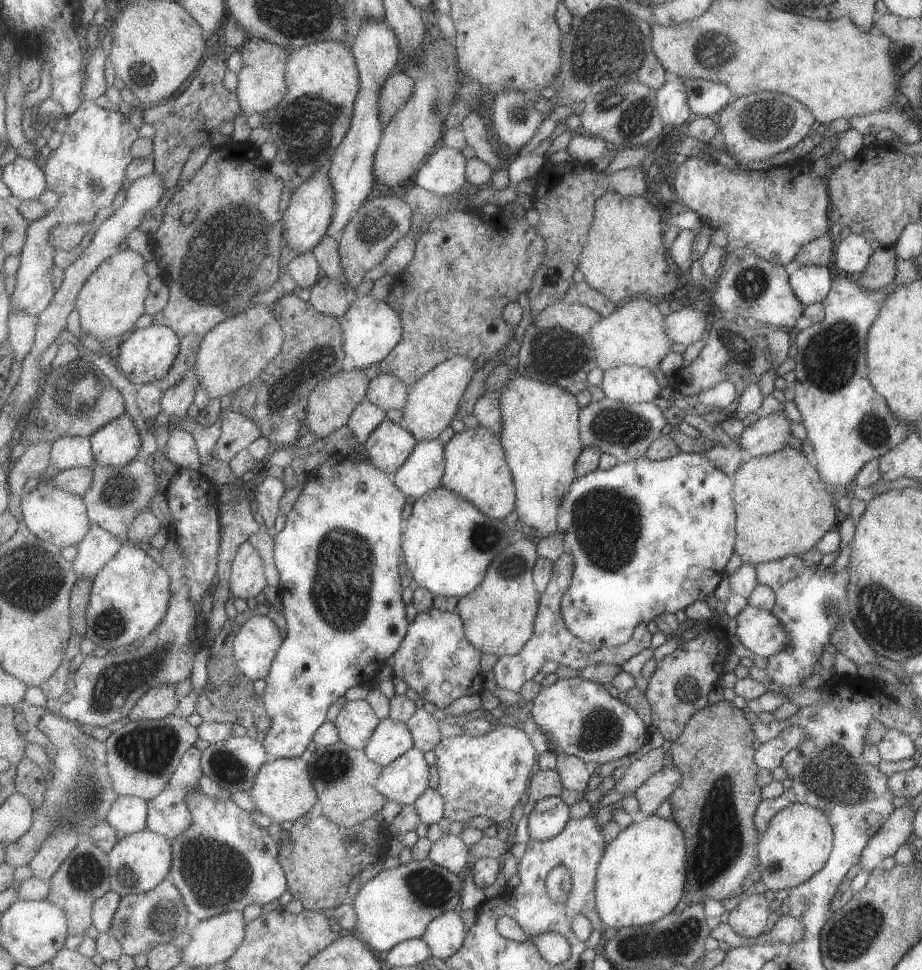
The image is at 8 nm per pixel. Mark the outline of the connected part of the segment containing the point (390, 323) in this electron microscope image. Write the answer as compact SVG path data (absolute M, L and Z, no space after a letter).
M359 294L353 298L351 308L340 321L344 326L344 349L359 369L380 364L404 338L404 324L400 313L386 300L379 300L373 294Z

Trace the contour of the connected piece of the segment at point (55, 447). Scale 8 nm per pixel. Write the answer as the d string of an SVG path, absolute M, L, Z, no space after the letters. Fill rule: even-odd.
M65 435L52 444L52 462L61 469L97 464L89 437Z

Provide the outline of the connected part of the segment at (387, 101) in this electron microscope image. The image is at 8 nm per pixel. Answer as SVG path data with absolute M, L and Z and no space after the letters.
M393 73L387 83L384 84L380 107L381 122L386 127L392 122L392 118L412 98L416 91L416 83L413 77L404 73Z

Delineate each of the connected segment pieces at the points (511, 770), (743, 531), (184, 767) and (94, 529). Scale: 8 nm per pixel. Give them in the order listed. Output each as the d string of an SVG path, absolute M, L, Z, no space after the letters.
M506 725L497 726L486 735L444 737L434 751L439 772L437 789L446 802L445 818L450 822L487 816L494 824L500 824L511 818L513 808L530 789L539 756L523 729Z
M787 445L765 456L746 457L732 476L732 503L736 516L734 552L741 562L754 567L787 555L801 556L813 549L835 522L836 496L828 493L825 487L811 458Z
M192 746L182 756L180 765L176 768L172 779L166 787L149 803L148 828L153 832L162 834L171 840L183 834L192 823L192 814L188 805L188 790L198 787L201 776L205 775L202 765L203 751Z
M93 523L85 538L77 546L78 556L73 562L79 579L95 577L98 572L120 551L122 540L103 528L100 524Z

